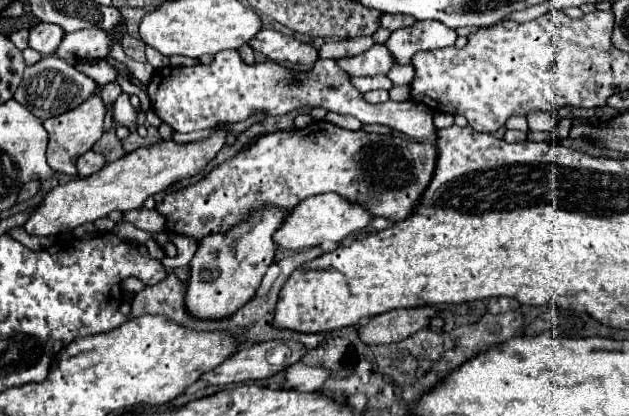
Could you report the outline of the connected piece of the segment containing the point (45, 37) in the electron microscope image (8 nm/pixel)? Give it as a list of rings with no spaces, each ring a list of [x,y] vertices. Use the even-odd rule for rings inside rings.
[[[38,23],[30,31],[30,47],[42,55],[52,55],[64,37],[64,29],[52,23]]]

